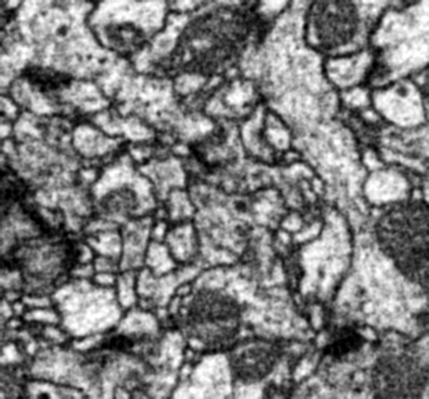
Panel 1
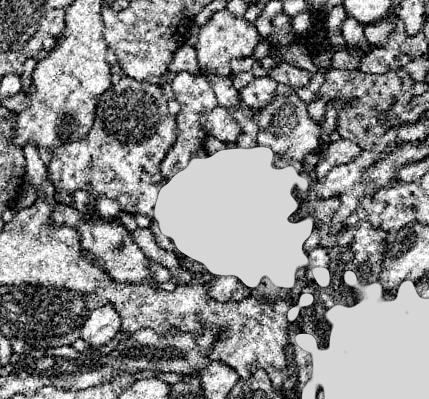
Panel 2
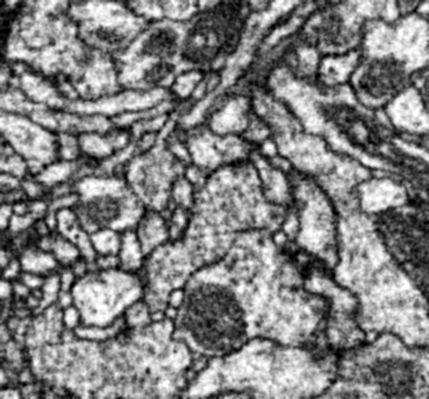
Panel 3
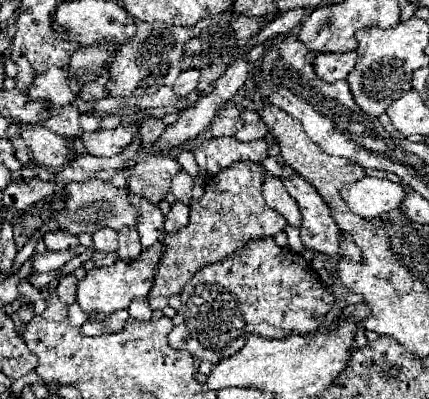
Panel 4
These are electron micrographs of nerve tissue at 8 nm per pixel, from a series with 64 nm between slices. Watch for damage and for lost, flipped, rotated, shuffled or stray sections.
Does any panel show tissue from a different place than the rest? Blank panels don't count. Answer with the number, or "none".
none

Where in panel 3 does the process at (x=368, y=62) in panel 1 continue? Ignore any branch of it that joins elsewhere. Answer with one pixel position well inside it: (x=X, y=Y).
(x=334, y=69)

